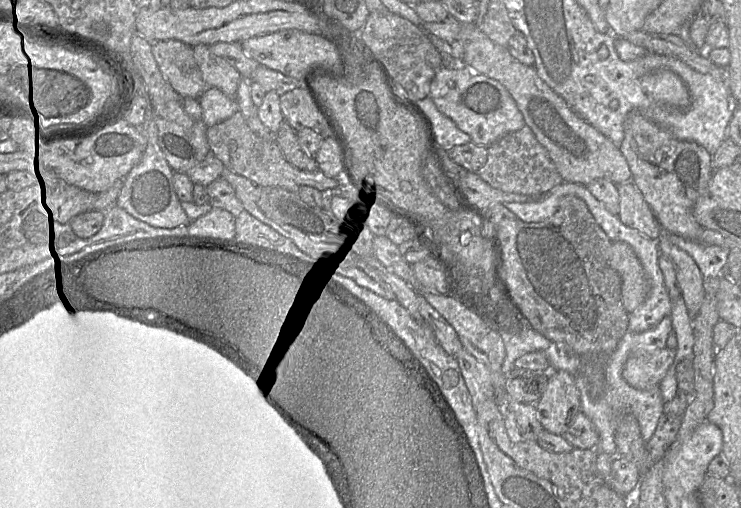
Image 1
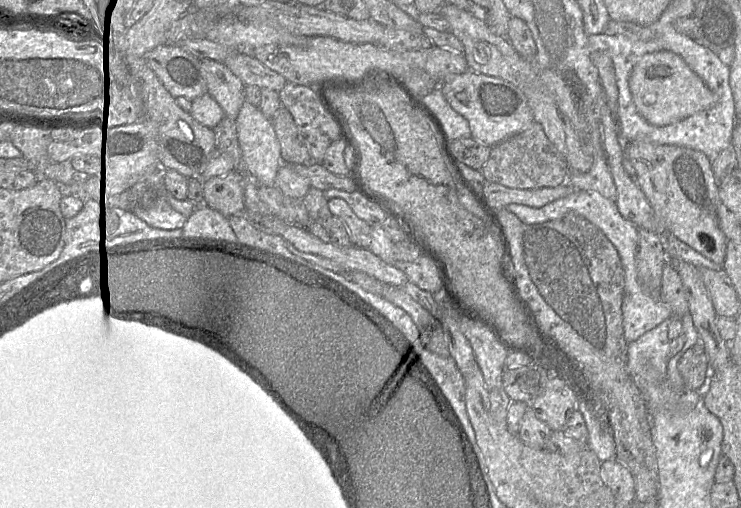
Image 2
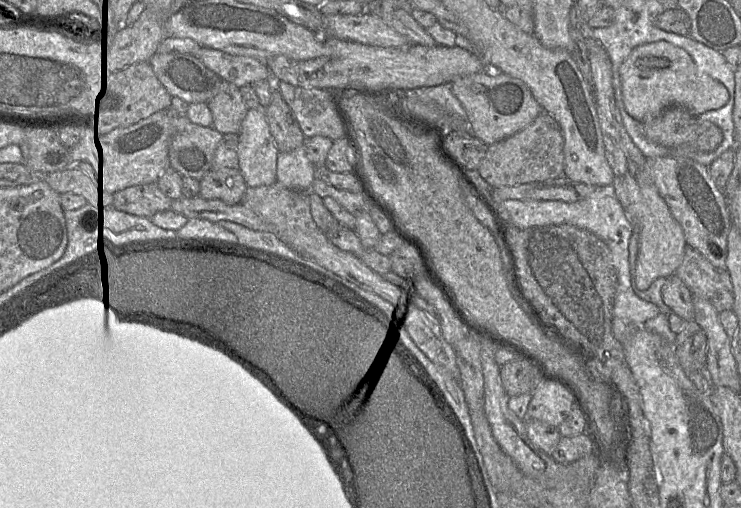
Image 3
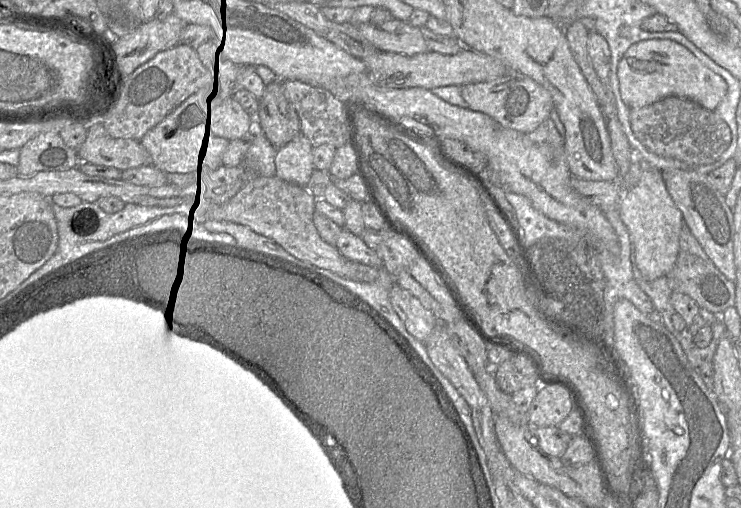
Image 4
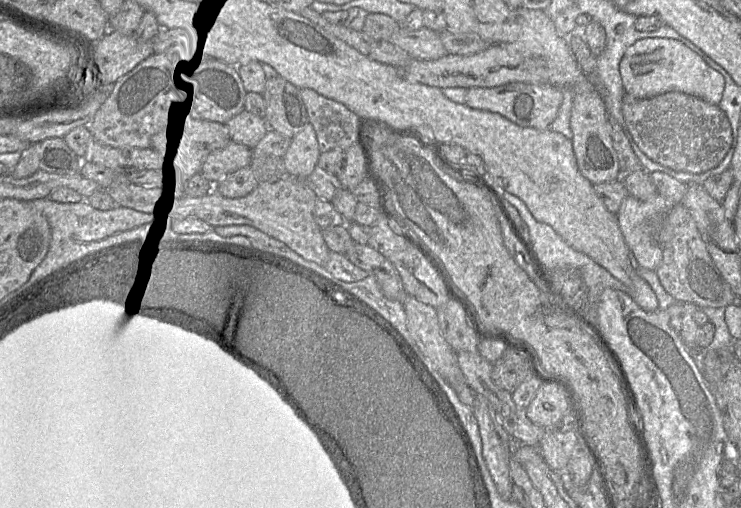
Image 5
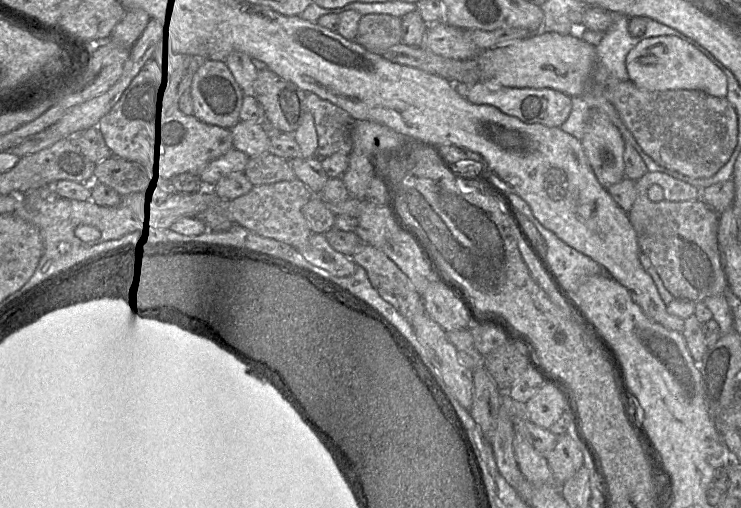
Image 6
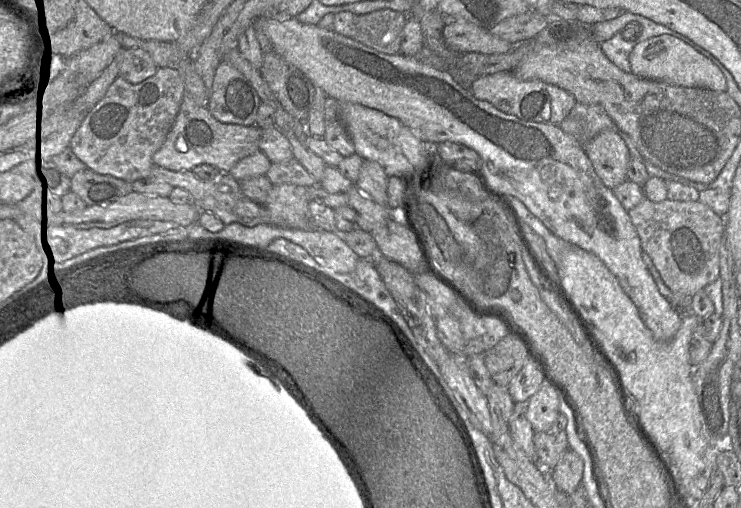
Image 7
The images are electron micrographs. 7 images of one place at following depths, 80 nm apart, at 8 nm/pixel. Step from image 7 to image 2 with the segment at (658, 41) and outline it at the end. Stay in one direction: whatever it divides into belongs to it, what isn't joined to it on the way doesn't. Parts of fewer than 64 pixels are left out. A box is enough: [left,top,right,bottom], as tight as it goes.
[629,50,717,126]

